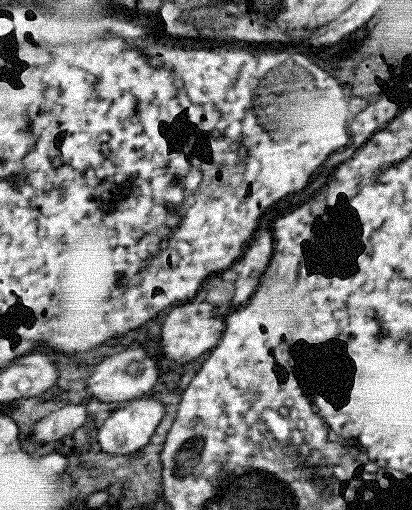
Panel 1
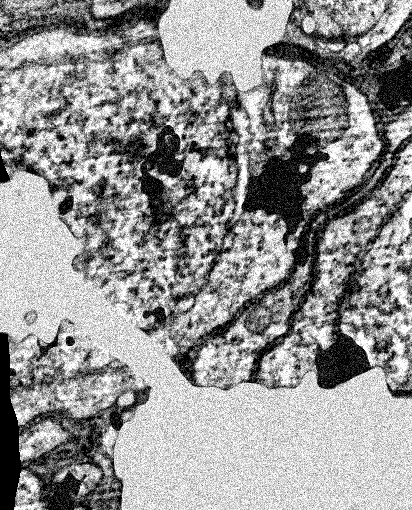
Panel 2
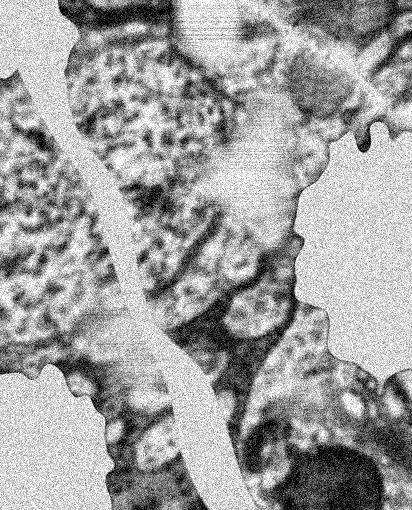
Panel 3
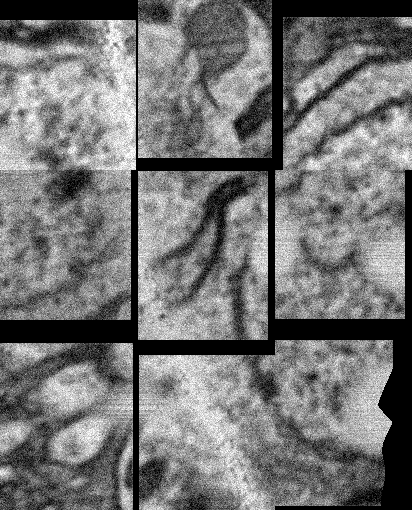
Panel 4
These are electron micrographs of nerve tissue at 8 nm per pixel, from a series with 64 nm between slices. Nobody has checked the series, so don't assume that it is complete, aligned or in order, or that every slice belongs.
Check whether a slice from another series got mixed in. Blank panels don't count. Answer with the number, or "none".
none

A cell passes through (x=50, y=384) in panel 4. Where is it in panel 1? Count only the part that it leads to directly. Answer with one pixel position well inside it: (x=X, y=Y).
(x=112, y=382)

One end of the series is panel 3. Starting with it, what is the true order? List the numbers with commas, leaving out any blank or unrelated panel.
3, 1, 4, 2

